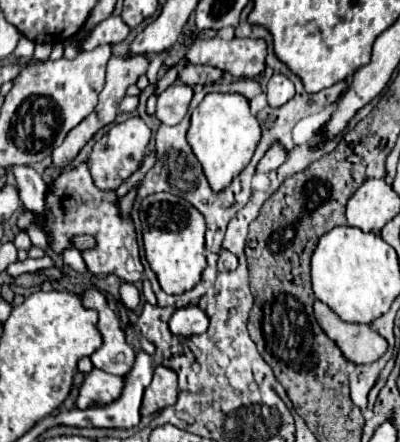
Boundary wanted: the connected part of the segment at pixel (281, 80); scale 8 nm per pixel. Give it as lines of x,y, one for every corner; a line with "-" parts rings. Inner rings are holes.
275,73
269,79
269,83
267,83
267,101
269,101
271,107
285,105
293,95
295,95
295,87
285,75

